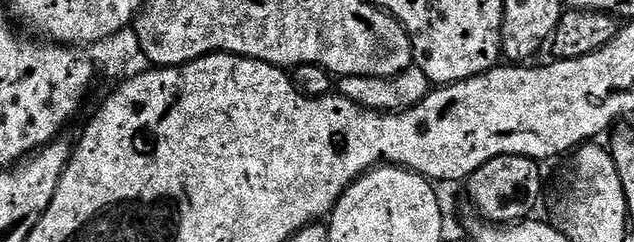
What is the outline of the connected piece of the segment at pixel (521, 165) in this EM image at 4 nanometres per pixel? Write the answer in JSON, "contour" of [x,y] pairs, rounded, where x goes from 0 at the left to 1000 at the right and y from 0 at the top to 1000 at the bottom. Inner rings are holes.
{"contour":[[[795,636],[781,661],[768,661],[768,678],[757,686],[749,715],[740,723],[737,764],[740,764],[740,818],[752,847],[751,880],[757,897],[785,926],[808,926],[833,905],[834,884],[847,851],[847,831],[853,818],[853,702],[845,665],[811,636]]]}

